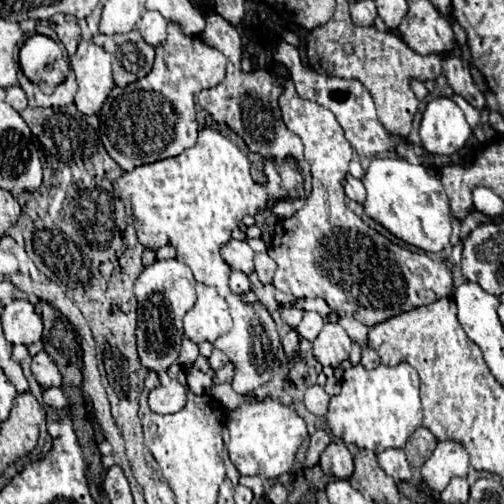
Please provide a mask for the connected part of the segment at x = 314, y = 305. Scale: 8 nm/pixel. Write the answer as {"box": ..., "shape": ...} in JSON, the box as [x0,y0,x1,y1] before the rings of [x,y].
{"box":[295,298,338,322],"shape":[[[321,298],[302,299],[295,304],[304,311],[315,311],[322,317],[330,319],[331,322],[338,320],[338,315],[329,307],[329,305]]]}

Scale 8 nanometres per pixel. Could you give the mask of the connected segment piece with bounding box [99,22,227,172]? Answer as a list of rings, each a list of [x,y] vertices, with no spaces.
[[[175,22],[167,24],[167,40],[159,44],[155,52],[157,56],[151,72],[135,82],[135,86],[143,86],[143,90],[151,92],[155,98],[149,96],[141,100],[135,96],[133,100],[131,94],[125,94],[115,86],[103,112],[99,112],[101,142],[125,172],[141,164],[179,156],[183,150],[191,148],[197,138],[195,96],[203,88],[213,88],[225,78],[227,58],[219,50],[203,44],[199,36],[185,36],[181,26]]]

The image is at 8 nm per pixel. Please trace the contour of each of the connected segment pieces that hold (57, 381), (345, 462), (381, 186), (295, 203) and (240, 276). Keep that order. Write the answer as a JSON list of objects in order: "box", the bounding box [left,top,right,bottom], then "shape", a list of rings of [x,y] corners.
[{"box":[31,350,61,388],"shape":[[[41,350],[37,356],[33,356],[31,372],[33,372],[35,380],[37,380],[43,388],[61,386],[61,374],[59,374],[55,362],[49,358],[49,354],[47,354],[45,350]]]},{"box":[321,442,353,478],"shape":[[[331,442],[321,454],[321,468],[335,478],[349,478],[353,474],[353,456],[345,444]]]},{"box":[363,158,451,252],"shape":[[[373,158],[363,184],[367,188],[365,212],[391,234],[425,252],[441,252],[451,236],[451,210],[443,184],[433,168],[409,164],[403,158]]]},{"box":[271,198,305,218],"shape":[[[287,198],[287,200],[279,200],[271,210],[273,210],[279,218],[289,218],[289,216],[293,216],[299,208],[303,208],[303,204],[305,204],[303,198],[297,198],[297,200]]]},{"box":[229,272,249,292],"shape":[[[233,272],[229,278],[229,286],[233,292],[247,292],[249,290],[249,278],[245,272]]]}]

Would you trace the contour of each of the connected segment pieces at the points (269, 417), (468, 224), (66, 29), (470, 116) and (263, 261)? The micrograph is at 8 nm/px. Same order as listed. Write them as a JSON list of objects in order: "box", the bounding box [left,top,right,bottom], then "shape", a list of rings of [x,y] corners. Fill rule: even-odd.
[{"box":[227,398,307,478],"shape":[[[265,398],[263,402],[245,402],[237,410],[233,410],[227,420],[227,428],[231,432],[231,440],[227,446],[231,462],[241,474],[259,478],[277,478],[291,470],[295,452],[307,436],[303,418],[299,418],[293,408],[283,406],[279,400],[271,398]]]},{"box":[460,211,490,240],"shape":[[[474,211],[473,213],[469,214],[462,222],[460,230],[460,239],[465,240],[465,238],[467,238],[469,232],[471,232],[473,228],[478,226],[480,223],[486,222],[490,219],[490,217],[485,216],[478,211]]]},{"box":[55,22,81,56],"shape":[[[71,22],[71,24],[65,24],[65,26],[57,26],[55,28],[59,40],[63,42],[63,46],[67,48],[69,56],[75,54],[77,50],[77,44],[81,42],[81,28],[77,26],[77,22]]]},{"box":[453,94,481,128],"shape":[[[455,94],[453,100],[455,100],[455,102],[459,104],[459,108],[463,110],[463,114],[465,114],[465,118],[467,118],[467,122],[471,124],[471,128],[477,128],[477,126],[479,126],[479,120],[481,120],[481,112],[479,112],[477,108],[473,108],[467,100],[463,100],[463,96],[459,96],[459,94]]]},{"box":[255,254,277,284],"shape":[[[269,254],[255,256],[255,272],[257,272],[261,284],[271,284],[275,270],[277,270],[277,264],[275,264],[275,260],[269,258]]]}]

